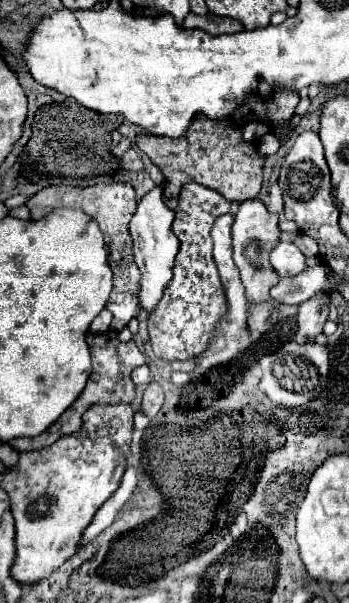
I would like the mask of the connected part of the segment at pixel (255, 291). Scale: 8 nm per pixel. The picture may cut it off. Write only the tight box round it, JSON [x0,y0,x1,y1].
[232,200,280,306]

